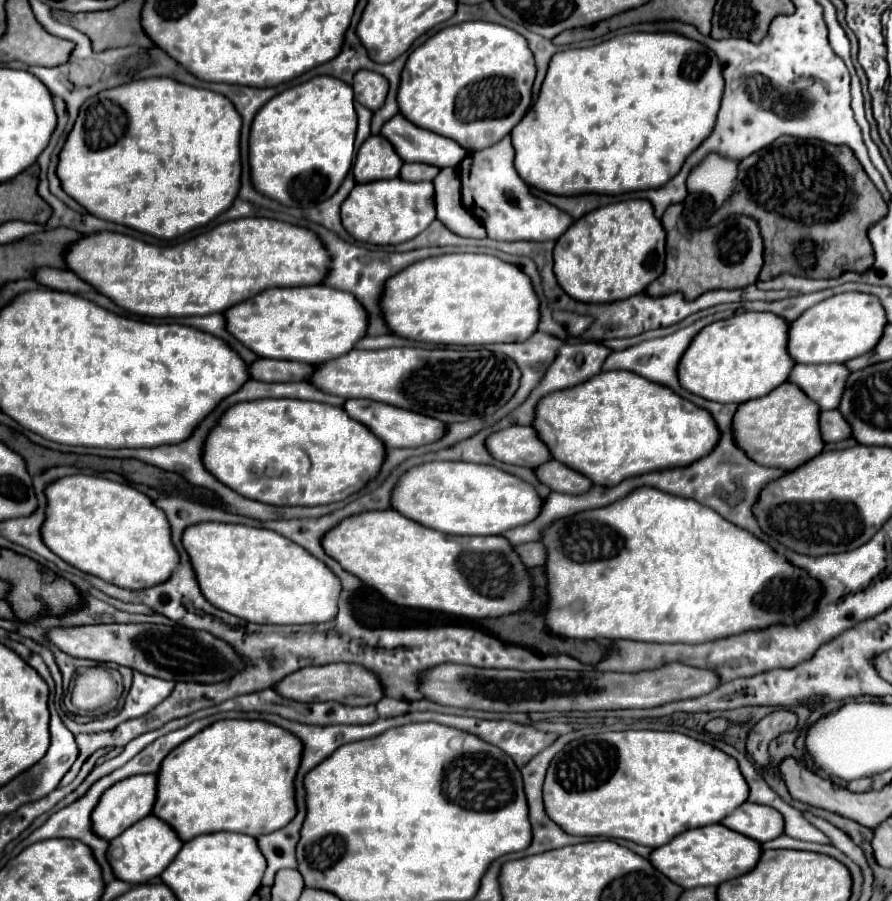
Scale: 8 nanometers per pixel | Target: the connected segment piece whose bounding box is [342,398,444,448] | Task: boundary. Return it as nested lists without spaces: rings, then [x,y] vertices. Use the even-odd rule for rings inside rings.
[[[346,400],[344,406],[348,416],[364,424],[372,434],[376,434],[386,448],[416,448],[440,438],[444,432],[444,424],[436,424],[436,420],[428,420],[428,416],[420,416],[416,412],[404,412],[404,408],[392,408],[390,404],[376,404],[374,400]]]

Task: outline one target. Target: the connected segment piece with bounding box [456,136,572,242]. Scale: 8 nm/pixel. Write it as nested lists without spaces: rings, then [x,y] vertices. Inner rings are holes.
[[[504,136],[504,140],[480,152],[468,152],[456,170],[462,182],[462,200],[466,210],[484,224],[488,238],[492,240],[558,240],[558,236],[562,236],[562,232],[572,224],[572,218],[566,212],[532,196],[528,184],[514,172],[514,148],[510,136]]]

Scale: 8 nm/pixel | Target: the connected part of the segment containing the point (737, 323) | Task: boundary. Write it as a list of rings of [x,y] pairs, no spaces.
[[[770,312],[736,314],[704,326],[686,348],[678,364],[680,386],[696,396],[720,404],[742,404],[760,398],[786,382],[794,366],[786,350],[788,322]]]

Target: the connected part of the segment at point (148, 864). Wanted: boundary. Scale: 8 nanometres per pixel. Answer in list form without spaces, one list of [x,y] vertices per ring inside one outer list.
[[[150,814],[150,816],[142,818],[140,822],[136,822],[134,826],[130,826],[120,836],[116,836],[110,842],[110,846],[124,848],[124,856],[110,862],[114,876],[128,884],[144,884],[144,882],[160,876],[160,872],[164,872],[164,868],[174,860],[176,852],[180,852],[182,840],[172,832],[172,828],[168,828],[162,820],[158,820],[156,816]]]

